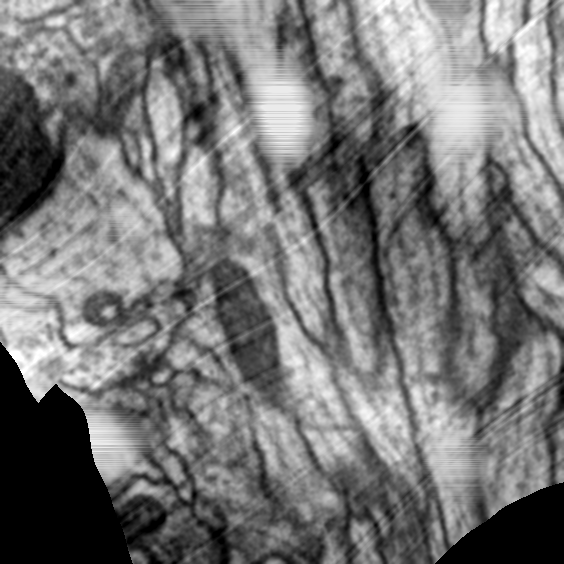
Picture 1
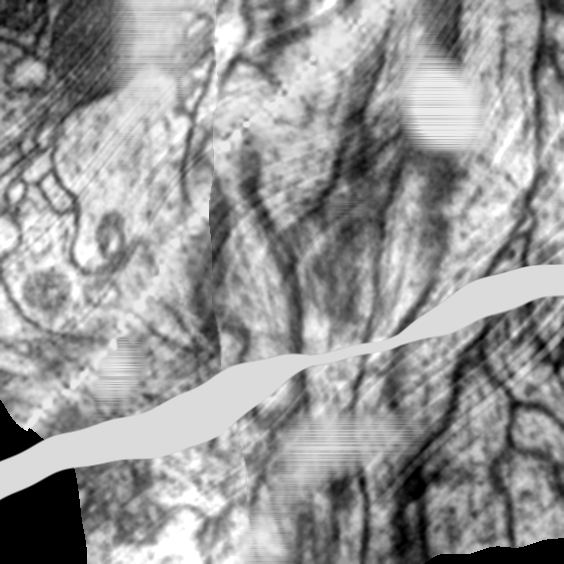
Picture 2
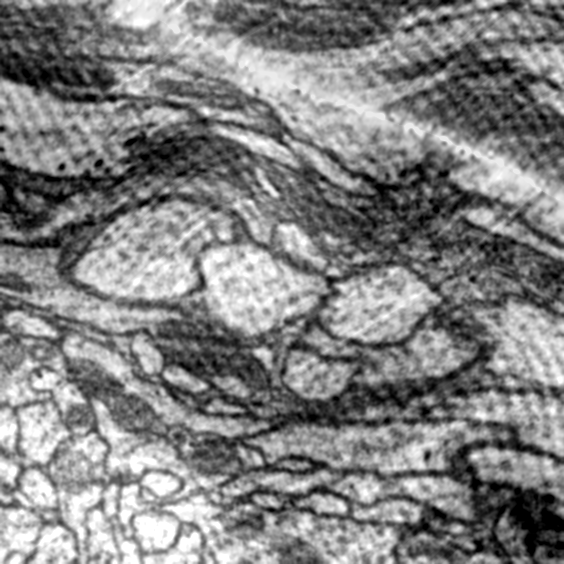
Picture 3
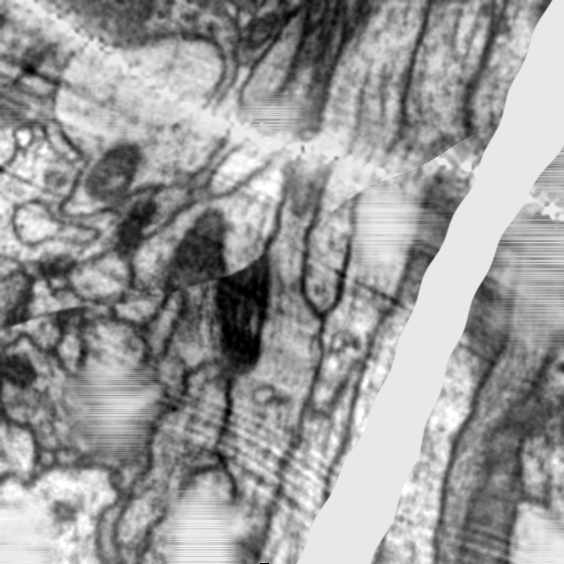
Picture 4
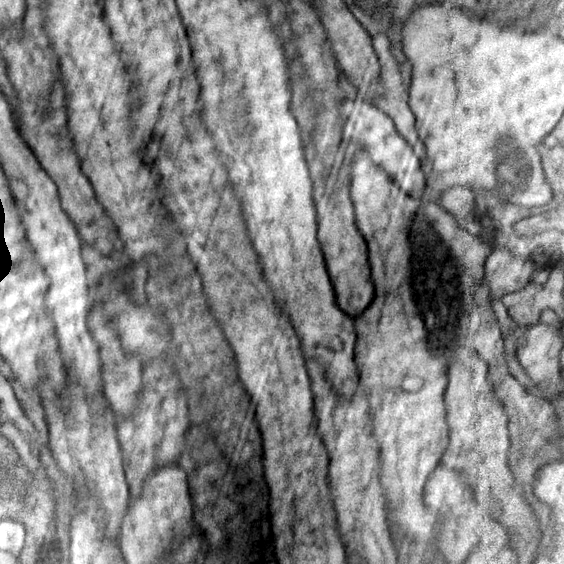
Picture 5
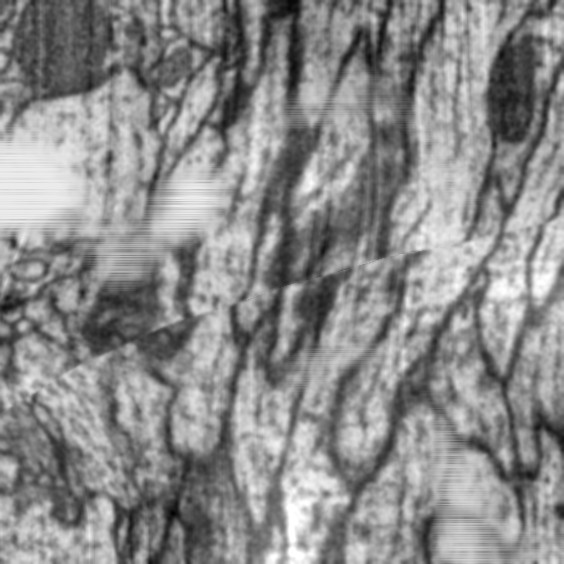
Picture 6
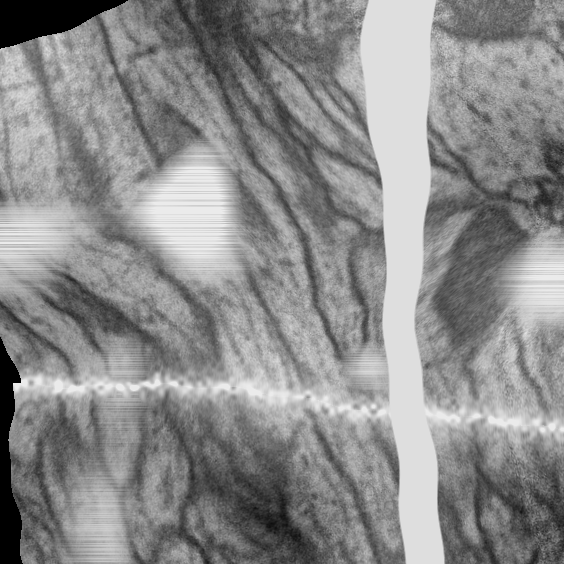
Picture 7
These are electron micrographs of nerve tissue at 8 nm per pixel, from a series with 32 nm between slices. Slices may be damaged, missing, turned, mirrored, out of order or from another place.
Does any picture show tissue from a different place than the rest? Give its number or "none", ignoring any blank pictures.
3

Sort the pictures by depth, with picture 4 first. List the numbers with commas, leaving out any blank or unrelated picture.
4, 5, 7, 1, 6, 2

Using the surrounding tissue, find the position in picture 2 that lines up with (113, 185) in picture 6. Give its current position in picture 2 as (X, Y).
(145, 173)

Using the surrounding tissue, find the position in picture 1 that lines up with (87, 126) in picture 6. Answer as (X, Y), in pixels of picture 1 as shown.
(74, 224)

